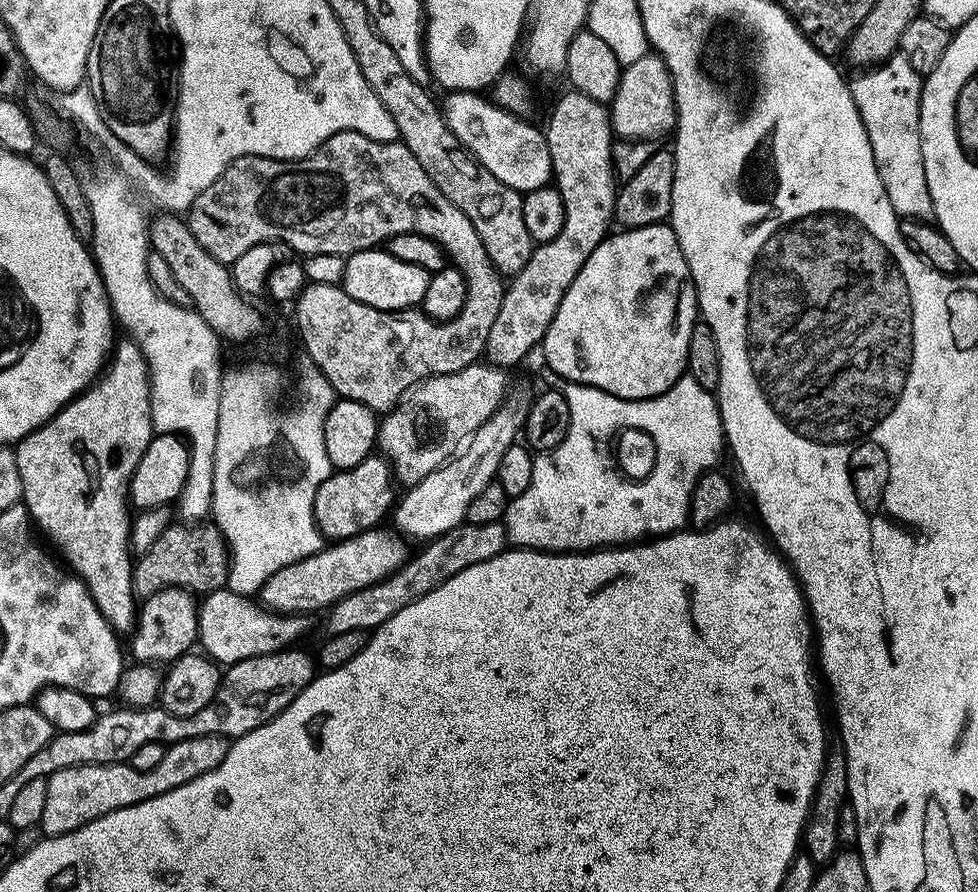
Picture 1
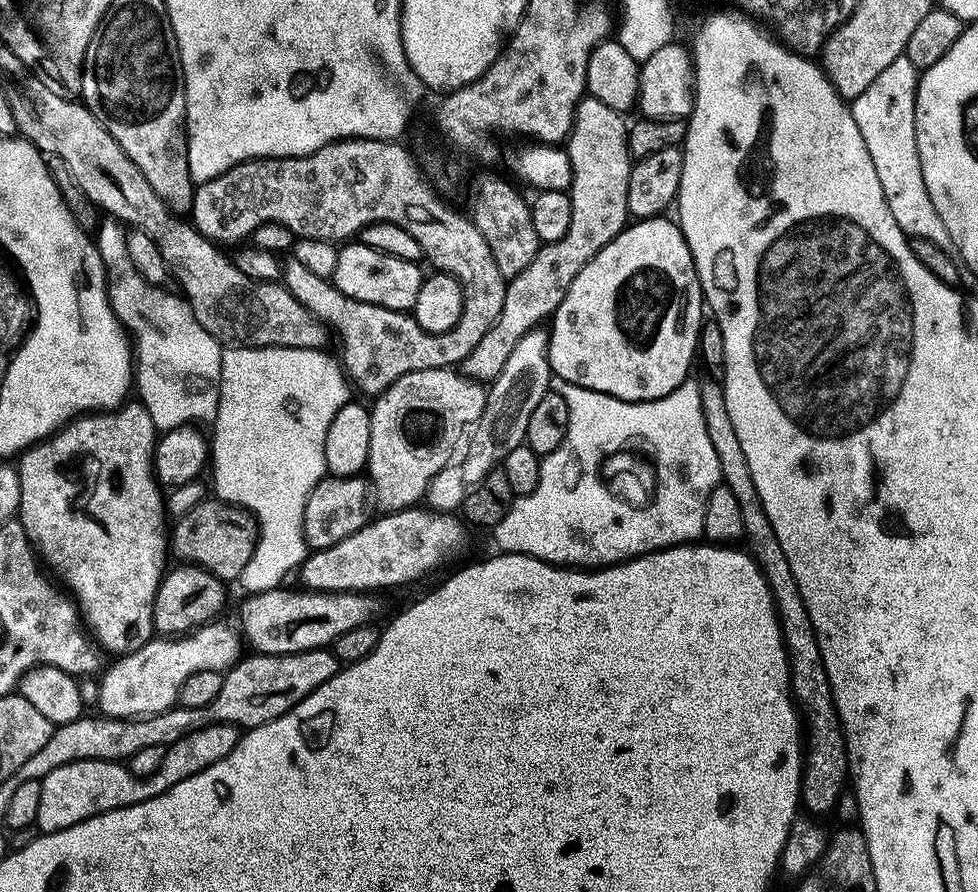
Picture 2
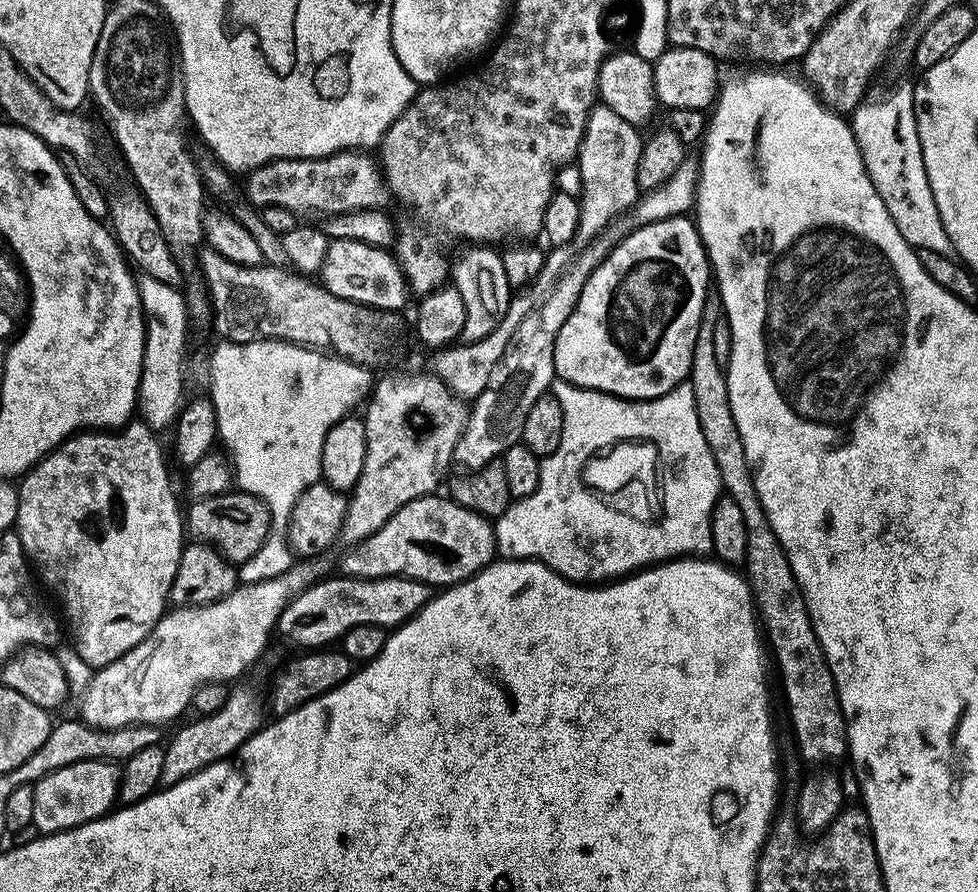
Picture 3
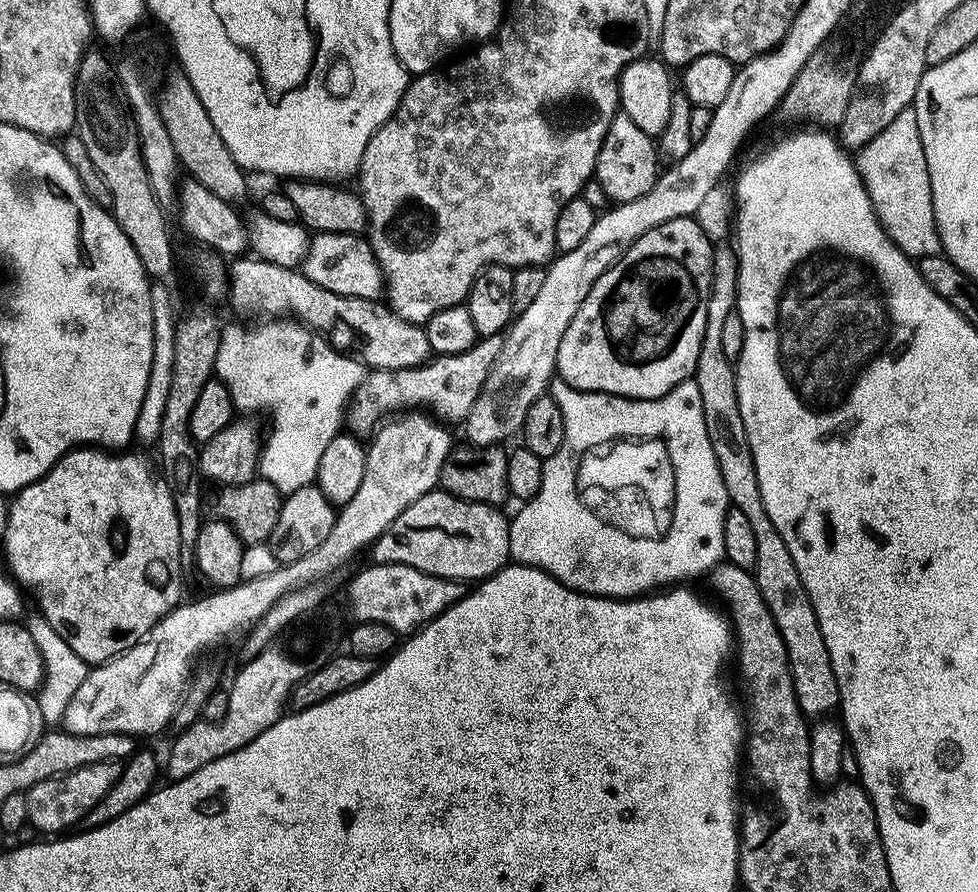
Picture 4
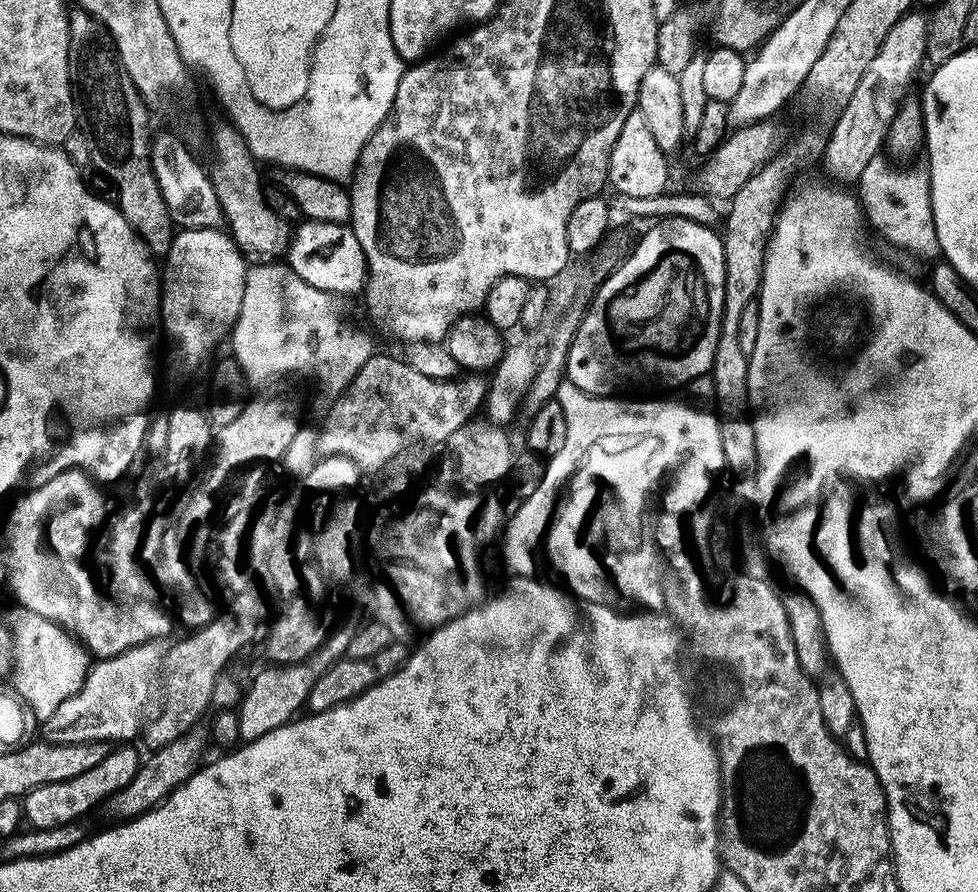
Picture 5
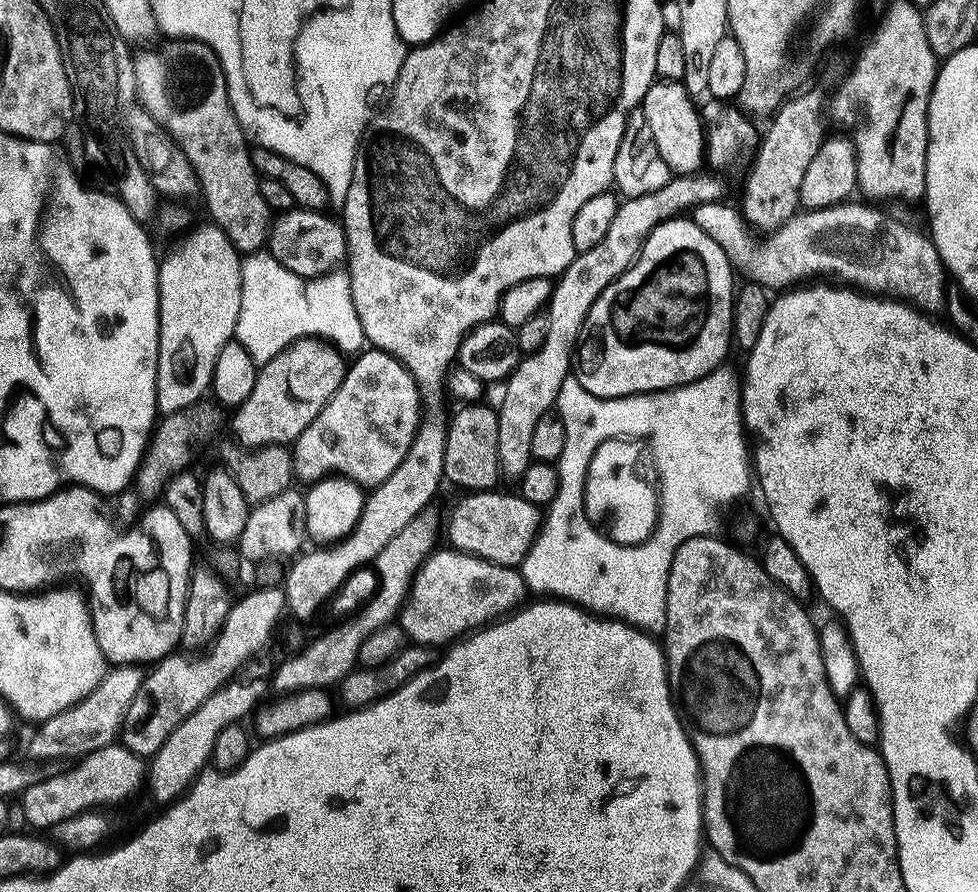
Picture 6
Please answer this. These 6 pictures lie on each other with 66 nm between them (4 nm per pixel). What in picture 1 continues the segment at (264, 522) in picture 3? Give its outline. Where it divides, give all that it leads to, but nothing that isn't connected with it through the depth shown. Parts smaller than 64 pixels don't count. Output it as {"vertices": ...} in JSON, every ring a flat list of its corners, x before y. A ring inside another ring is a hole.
{"vertices":[[183,523,171,525,160,540,142,556,133,569,133,584,139,599,153,597,168,588,186,589,195,595,205,596,227,589,231,572,231,557,227,541,215,526,197,525,189,528]]}

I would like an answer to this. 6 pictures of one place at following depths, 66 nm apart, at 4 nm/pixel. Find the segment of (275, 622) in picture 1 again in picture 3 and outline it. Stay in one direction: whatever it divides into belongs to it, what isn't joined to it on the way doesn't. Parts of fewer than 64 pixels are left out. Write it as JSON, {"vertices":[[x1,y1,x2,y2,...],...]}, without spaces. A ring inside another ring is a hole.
{"vertices":[[337,575,337,580,325,578,312,588,307,588,298,599,288,605,288,609,280,616,278,625,279,635,284,635,290,643,300,650,324,650,335,642,343,641,355,627,376,626,387,630,395,630,401,624,412,620,422,609,428,605,434,592,429,585,408,580,404,576,391,576,381,580,356,580,353,576]]}

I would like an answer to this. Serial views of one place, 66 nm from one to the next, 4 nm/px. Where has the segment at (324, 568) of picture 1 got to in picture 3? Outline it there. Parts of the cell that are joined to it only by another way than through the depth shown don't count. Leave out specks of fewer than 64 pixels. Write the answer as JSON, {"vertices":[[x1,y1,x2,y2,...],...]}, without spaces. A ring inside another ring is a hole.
{"vertices":[[440,494,423,496,420,500,410,502,378,534,366,538,358,545,349,547,344,556,343,575,353,576,356,580,381,580,391,576,404,576,408,580,417,580,436,590,461,584,476,575,478,563,476,556,488,556,497,551,496,533,493,525,485,517,474,514,462,506,458,506,451,498,440,497]]}

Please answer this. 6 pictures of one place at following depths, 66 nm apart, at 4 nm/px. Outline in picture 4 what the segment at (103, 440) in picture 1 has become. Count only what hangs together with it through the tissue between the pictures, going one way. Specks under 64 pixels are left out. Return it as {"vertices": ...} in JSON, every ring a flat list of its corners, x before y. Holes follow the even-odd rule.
{"vertices":[[81,446,69,452,56,463,50,474,46,474,28,488,23,488,21,492,15,493,8,509,6,532,2,537,4,556,8,559,6,568,12,579,21,589,29,593,32,591,36,595,36,600,40,603,39,615,64,639,66,646,70,646,70,650,74,650,74,654,78,654,78,658,82,658,82,662,89,666,109,664,117,656,129,652,134,646,143,644,151,632,182,603,180,595,184,592,186,573,180,564,182,537,179,534,178,510,175,509,170,488,158,471,157,465,155,463,152,465,146,457,132,451,124,450,117,454,112,450]]}

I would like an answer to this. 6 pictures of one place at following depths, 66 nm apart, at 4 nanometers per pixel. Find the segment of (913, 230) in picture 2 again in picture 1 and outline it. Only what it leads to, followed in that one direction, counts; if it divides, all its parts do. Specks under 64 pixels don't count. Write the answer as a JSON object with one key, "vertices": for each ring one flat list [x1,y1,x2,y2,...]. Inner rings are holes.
{"vertices":[[897,54,884,64,861,71,859,74,861,76,856,81,853,79,850,84,852,97,866,126,866,134,870,134,870,146,874,146,874,162,882,178,882,186,886,186,890,206,894,206,896,215,901,221,935,221,934,198,930,198,930,182,926,182,926,162,922,158,920,141,920,103,924,97,925,77,920,76,918,70,914,70,914,66,910,66,910,62,903,54]]}

